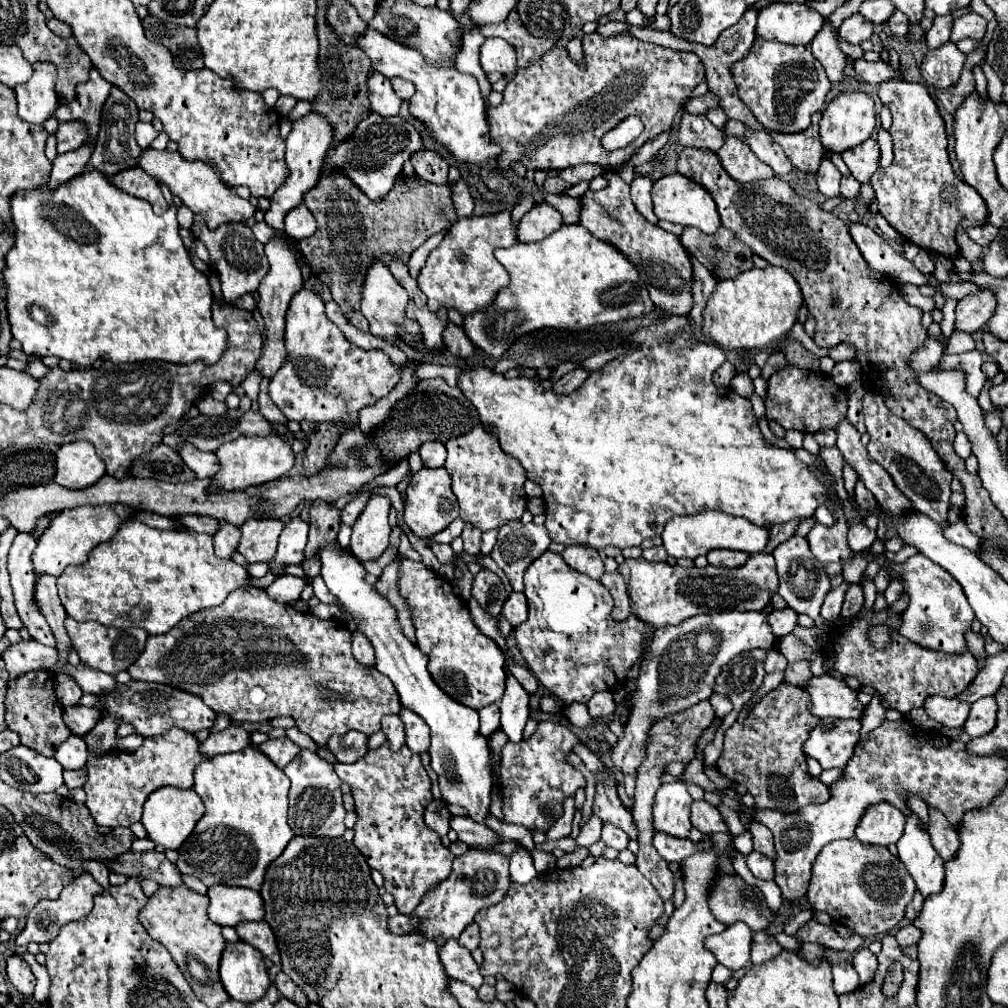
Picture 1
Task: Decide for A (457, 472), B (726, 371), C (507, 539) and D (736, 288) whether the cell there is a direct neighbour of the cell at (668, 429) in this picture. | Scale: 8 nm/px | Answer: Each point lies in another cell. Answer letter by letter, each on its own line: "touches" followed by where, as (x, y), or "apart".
A: touches (503, 449)
B: touches (713, 375)
C: touches (547, 533)
D: touches (714, 343)

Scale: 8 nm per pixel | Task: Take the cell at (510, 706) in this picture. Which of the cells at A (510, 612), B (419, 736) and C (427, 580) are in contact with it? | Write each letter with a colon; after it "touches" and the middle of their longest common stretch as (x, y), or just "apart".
A: apart
B: apart
C: touches (504, 690)

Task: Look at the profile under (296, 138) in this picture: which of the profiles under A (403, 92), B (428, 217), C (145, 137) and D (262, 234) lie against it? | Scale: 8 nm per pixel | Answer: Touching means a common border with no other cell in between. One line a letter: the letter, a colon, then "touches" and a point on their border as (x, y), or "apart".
A: apart
B: touches (310, 189)
C: apart
D: touches (272, 227)

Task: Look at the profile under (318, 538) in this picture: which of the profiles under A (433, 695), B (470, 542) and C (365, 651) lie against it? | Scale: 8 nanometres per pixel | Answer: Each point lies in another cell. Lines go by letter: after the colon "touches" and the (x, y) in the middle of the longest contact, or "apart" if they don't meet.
A: touches (322, 546)
B: apart
C: apart

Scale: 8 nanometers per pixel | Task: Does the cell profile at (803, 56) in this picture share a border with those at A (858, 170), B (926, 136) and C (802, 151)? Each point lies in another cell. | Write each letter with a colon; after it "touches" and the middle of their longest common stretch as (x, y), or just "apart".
A: apart
B: apart
C: touches (800, 130)

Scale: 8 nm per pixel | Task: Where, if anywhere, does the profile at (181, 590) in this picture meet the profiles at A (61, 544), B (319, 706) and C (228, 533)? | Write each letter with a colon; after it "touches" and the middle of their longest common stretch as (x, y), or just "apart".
A: touches (92, 548)
B: touches (200, 610)
C: touches (214, 550)

